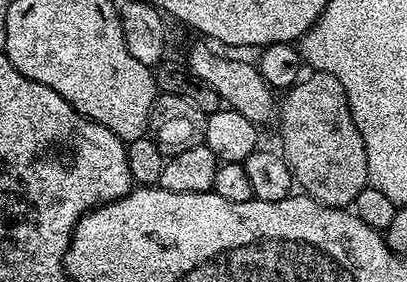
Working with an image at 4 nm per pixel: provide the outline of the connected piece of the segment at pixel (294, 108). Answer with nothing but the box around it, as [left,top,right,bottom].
[277,72,369,209]

